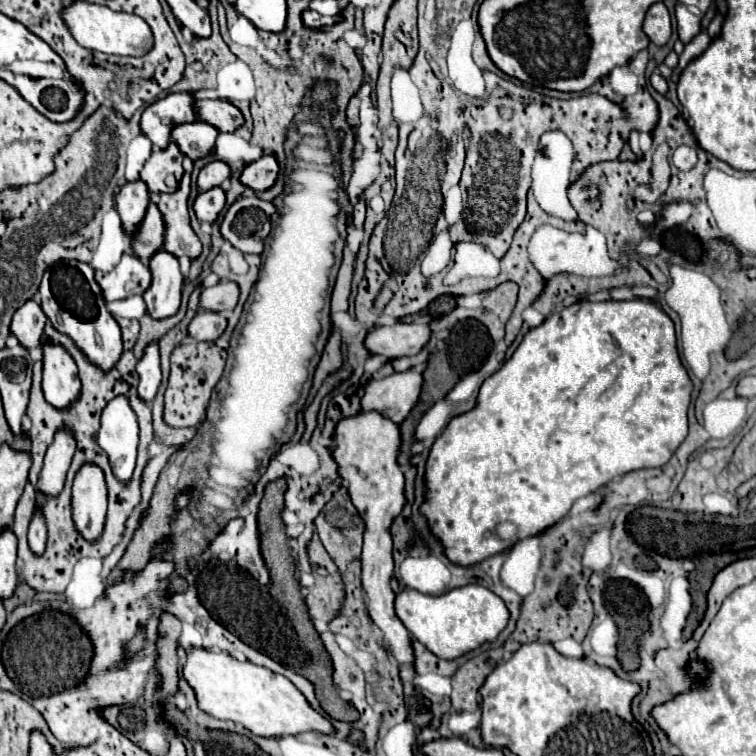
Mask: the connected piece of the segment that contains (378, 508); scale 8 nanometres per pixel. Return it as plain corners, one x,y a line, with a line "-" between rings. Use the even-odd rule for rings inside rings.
360,413
356,417
342,419
336,425
336,449
332,455
338,463
340,477
348,483
348,491
356,509
360,511
362,519
366,521
368,531
364,533
364,549
362,549
362,585
368,595
368,613
374,625
384,633
386,649
394,655
400,667
400,679
404,683
404,699
406,709
410,711
416,735
426,729
432,721
430,701
416,691
414,677
414,647
412,647
412,633
404,627
398,619
394,609
396,599
396,585
394,585
394,561
392,561
392,539
390,539
390,523
394,517
404,509
404,473
398,465
400,455
400,425
382,417
380,413

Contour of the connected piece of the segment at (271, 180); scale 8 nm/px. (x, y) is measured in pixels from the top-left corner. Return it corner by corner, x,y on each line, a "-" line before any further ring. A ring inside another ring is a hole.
262,155
258,161
244,167
240,181
254,191
264,191
276,183
278,171
280,171
280,165
278,165
276,157
274,155

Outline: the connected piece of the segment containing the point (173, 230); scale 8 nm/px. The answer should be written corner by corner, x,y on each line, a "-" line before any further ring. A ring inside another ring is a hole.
188,173
184,175
184,179
180,181
180,187
172,195
160,195
158,207
168,227
164,249
174,257
186,255
188,259
198,259
202,253
202,243
190,225
188,197
190,197
190,175

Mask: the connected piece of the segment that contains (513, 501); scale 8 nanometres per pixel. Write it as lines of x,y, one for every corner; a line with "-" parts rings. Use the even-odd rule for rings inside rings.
626,299
626,301
578,301
562,311
550,315
540,327
534,327
526,333
516,353
492,375
484,381
478,393
478,403
472,411
454,417
444,433
436,439
430,449
430,457
426,463
426,503
422,505
422,513
430,521
432,533
444,543
446,555
452,563
474,565
484,561
490,555
502,553
516,543
516,539
524,539
542,529
552,527
558,519
562,519
572,505
596,491
600,485
606,485
614,477
626,475
636,469
646,467
662,467
670,461
674,451
688,435
688,405
692,397
692,381
678,357
676,349
676,331
672,319
662,311
660,305
646,299
-
500,523
516,525
516,535
510,541
500,539
496,527

